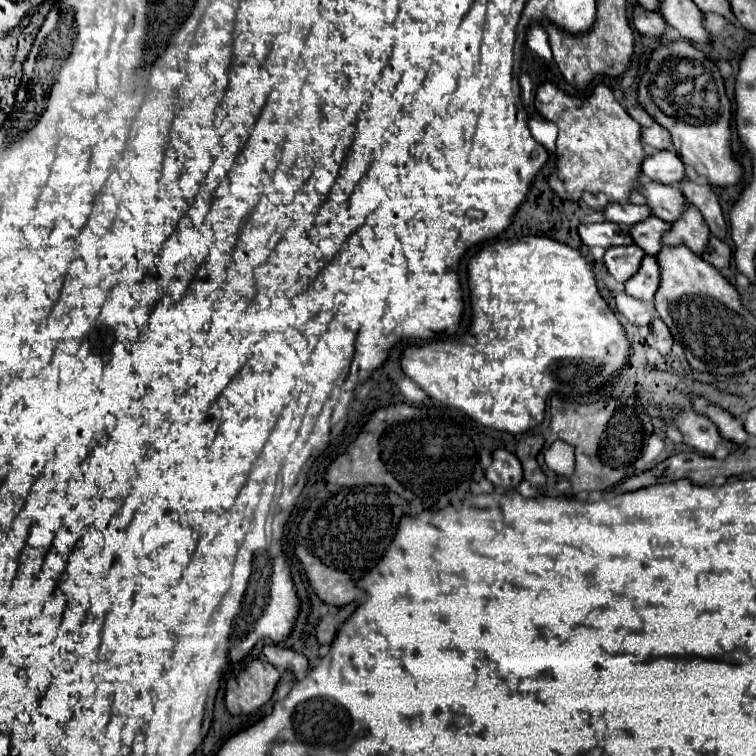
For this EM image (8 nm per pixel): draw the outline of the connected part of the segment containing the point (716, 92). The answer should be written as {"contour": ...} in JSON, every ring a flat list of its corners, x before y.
{"contour":[[688,40,660,44,648,58,646,72,638,84,640,106,670,132,674,152,680,160,692,166,700,176,706,176,710,184,736,184,742,176,742,168,732,160,728,146,732,104,726,98,720,70,710,58,692,46]]}

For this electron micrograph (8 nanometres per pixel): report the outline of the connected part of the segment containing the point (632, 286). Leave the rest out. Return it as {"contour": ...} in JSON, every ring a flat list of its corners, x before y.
{"contour":[[644,256,640,270,630,280,626,280,624,288,626,288,626,294,630,294,632,298,652,300,658,284,660,284,660,270,658,270,656,258]]}

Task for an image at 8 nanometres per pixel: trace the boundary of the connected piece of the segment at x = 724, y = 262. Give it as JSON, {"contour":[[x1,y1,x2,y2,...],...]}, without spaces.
{"contour":[[710,236,710,242,708,242,702,258,706,262,710,262,714,268,720,270,720,268,726,268,730,264,730,256,732,256,730,246,724,240,720,240,716,236]]}

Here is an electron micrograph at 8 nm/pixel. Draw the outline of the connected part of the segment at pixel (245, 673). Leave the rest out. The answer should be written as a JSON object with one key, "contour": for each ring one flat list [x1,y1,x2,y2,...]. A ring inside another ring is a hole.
{"contour":[[264,660,248,662,226,682,226,706,232,714,248,714,266,704,276,688,278,670]]}

